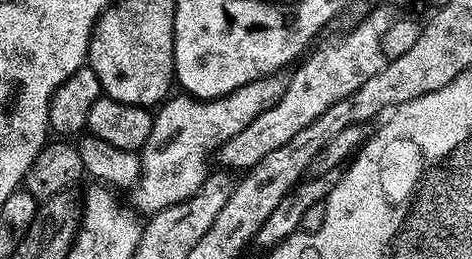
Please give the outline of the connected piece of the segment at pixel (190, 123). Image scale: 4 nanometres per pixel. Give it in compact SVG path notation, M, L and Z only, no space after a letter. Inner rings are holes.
M275 73L248 81L248 85L240 85L240 89L219 99L196 99L185 93L167 98L153 112L152 133L148 133L148 141L140 152L142 169L129 192L134 202L133 210L149 217L192 197L206 180L212 167L210 159L212 163L212 156L218 148L236 137L240 129L252 125L260 113L272 109L272 105L284 97L284 89L289 84L289 74Z

